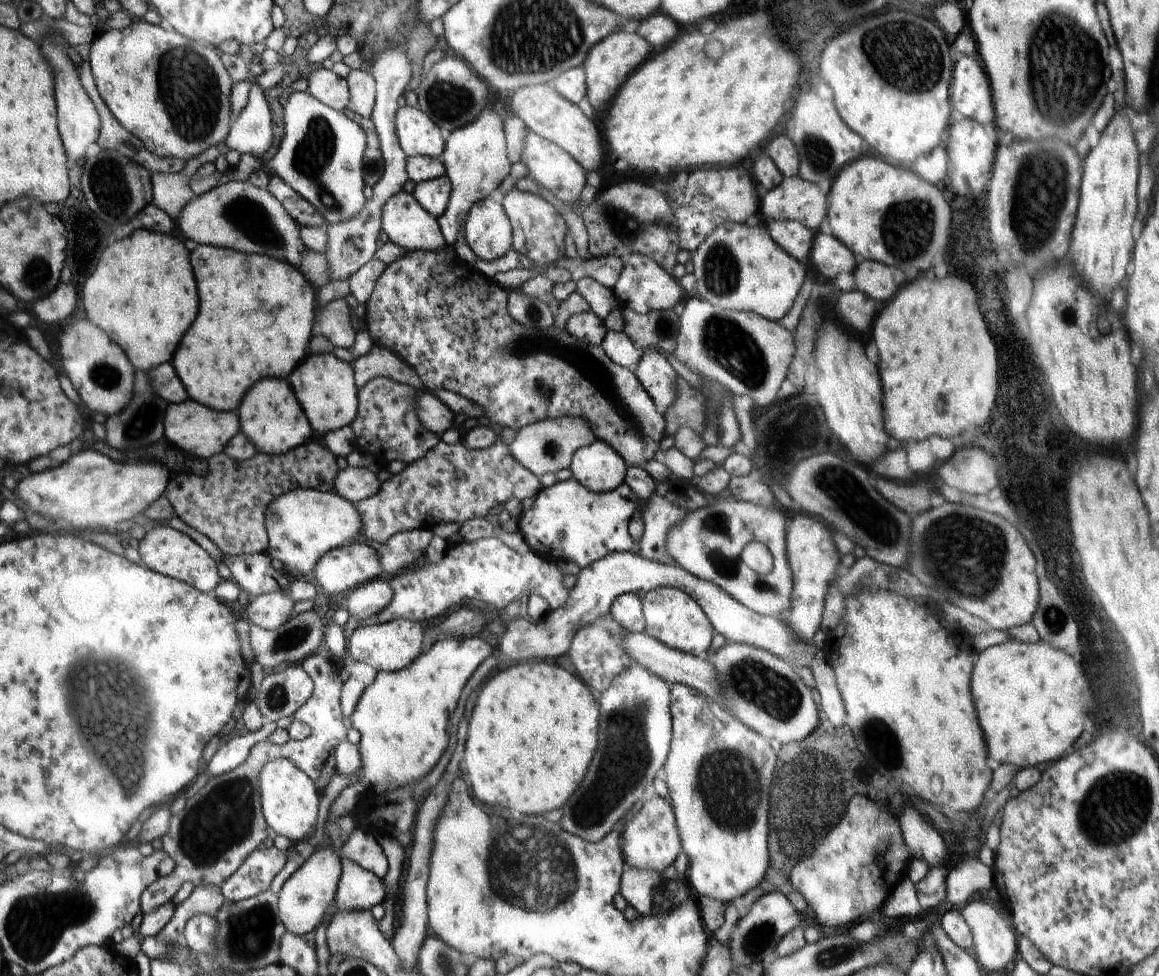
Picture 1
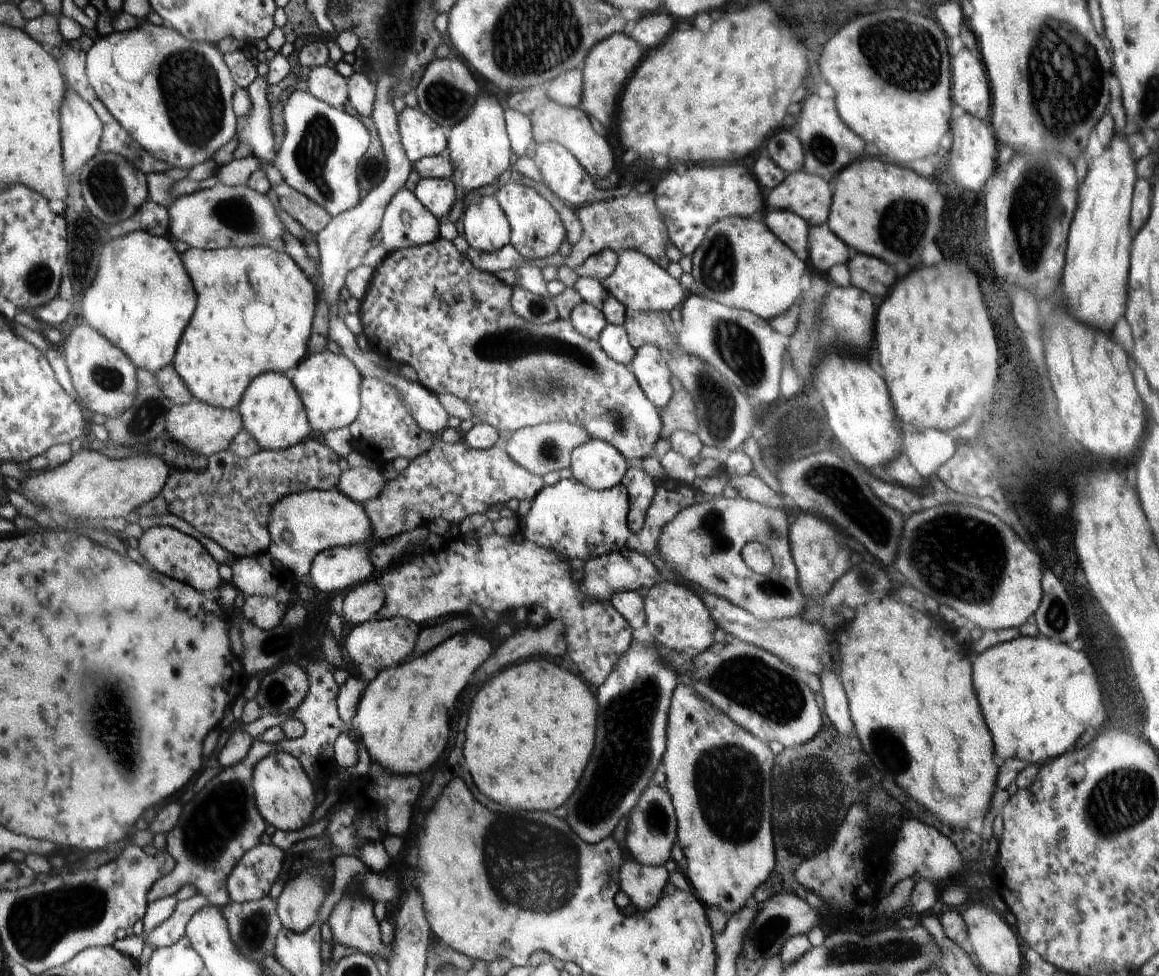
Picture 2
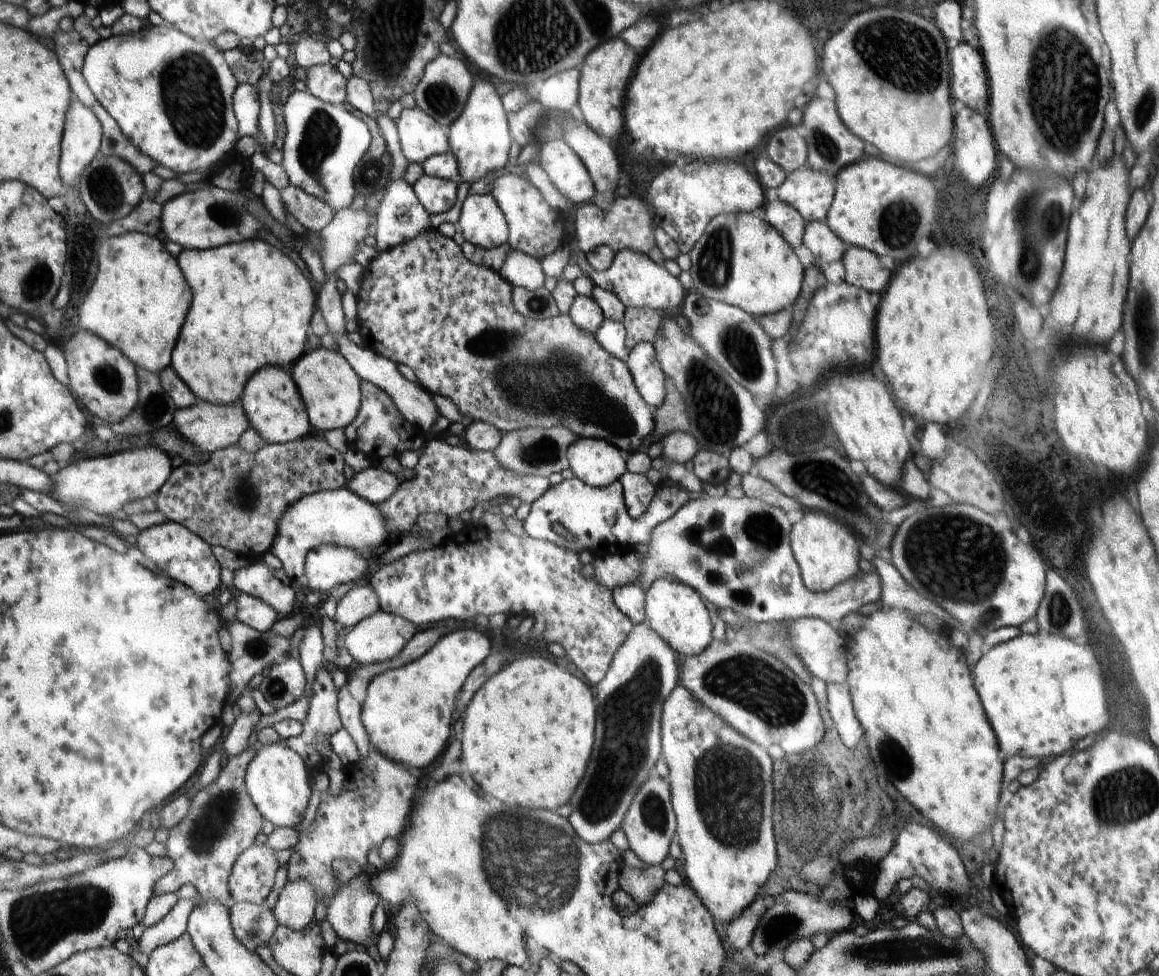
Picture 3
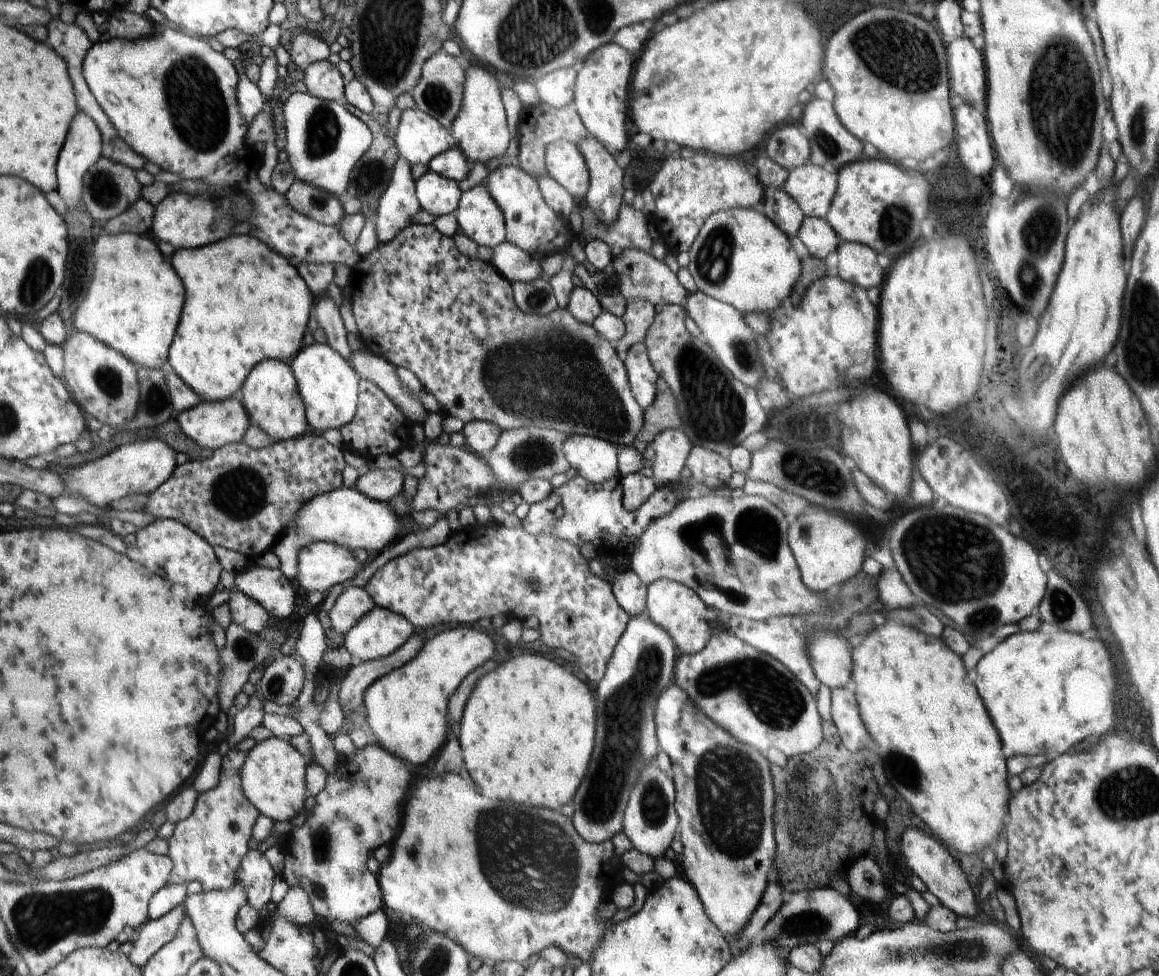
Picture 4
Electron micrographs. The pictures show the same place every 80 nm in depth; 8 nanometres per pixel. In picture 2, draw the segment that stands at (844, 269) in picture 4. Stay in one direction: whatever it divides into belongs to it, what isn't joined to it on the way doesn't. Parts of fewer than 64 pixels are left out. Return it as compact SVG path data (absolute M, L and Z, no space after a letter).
M856 253L846 264L851 276L851 286L868 292L870 296L886 296L896 280L896 272L882 259Z

